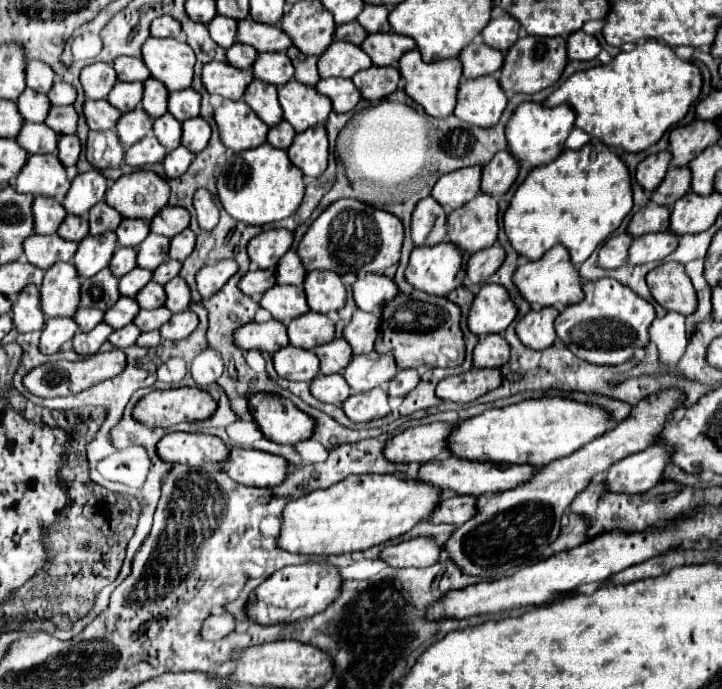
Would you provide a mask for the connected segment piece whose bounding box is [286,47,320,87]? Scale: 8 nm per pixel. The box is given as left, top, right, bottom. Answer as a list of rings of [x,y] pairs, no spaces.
[[[290,47],[290,49],[286,51],[286,55],[290,57],[290,61],[292,61],[292,65],[294,65],[294,79],[296,79],[296,81],[300,81],[300,83],[304,83],[304,85],[310,85],[310,87],[314,87],[314,85],[320,81],[318,69],[316,69],[316,63],[318,63],[316,57],[312,57],[312,55],[302,55],[296,47]]]

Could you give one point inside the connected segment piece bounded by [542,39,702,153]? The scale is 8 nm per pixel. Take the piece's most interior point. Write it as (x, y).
(629, 104)

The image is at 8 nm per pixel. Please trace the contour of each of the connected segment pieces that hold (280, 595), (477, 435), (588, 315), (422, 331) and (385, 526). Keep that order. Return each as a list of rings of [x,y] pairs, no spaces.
[[[304,563],[290,565],[274,575],[270,575],[250,597],[246,603],[246,617],[258,625],[276,625],[276,623],[292,623],[304,617],[310,617],[318,611],[324,611],[340,591],[340,575],[332,565],[320,563]]]
[[[564,397],[526,399],[502,409],[488,409],[478,417],[458,423],[448,437],[448,451],[468,461],[542,467],[604,435],[608,421],[608,411],[598,405],[584,405]]]
[[[598,279],[594,283],[584,283],[584,301],[568,305],[554,321],[556,335],[562,343],[580,359],[596,365],[618,365],[628,361],[634,355],[634,349],[640,349],[648,343],[648,327],[656,317],[654,307],[638,299],[634,291],[614,283],[614,279]]]
[[[422,291],[398,293],[382,309],[380,335],[374,351],[392,355],[398,369],[426,367],[458,367],[464,359],[464,337],[460,331],[460,311],[446,297],[426,295]]]
[[[350,475],[340,483],[334,483],[326,489],[316,489],[296,501],[290,501],[282,511],[278,547],[288,553],[302,553],[302,555],[342,555],[342,553],[366,551],[374,545],[404,535],[416,523],[430,517],[434,503],[438,503],[438,493],[440,491],[434,491],[434,487],[426,487],[420,483],[406,483],[406,479],[392,475]]]

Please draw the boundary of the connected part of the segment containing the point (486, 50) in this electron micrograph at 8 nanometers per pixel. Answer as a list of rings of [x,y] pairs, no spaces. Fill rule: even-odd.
[[[472,41],[462,49],[462,55],[458,55],[458,59],[462,59],[462,75],[466,79],[474,79],[496,73],[498,67],[502,67],[504,55],[482,41]]]

